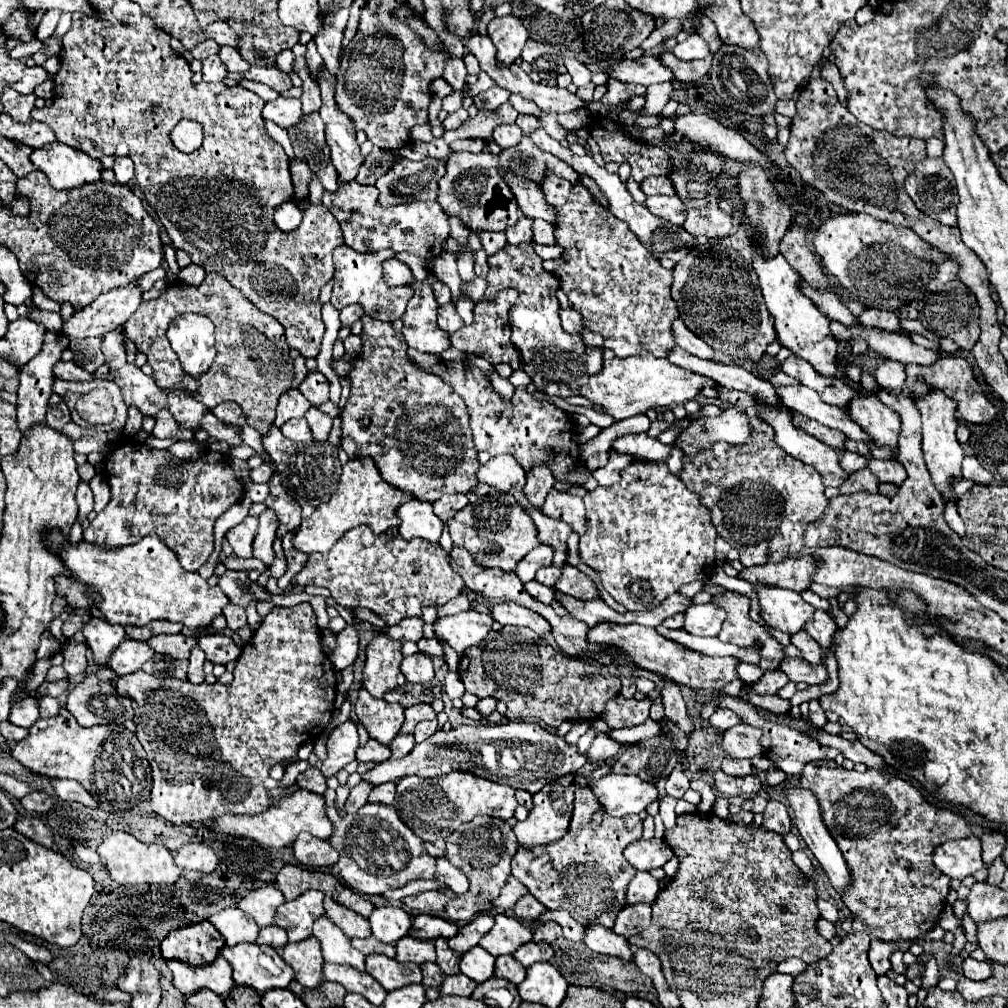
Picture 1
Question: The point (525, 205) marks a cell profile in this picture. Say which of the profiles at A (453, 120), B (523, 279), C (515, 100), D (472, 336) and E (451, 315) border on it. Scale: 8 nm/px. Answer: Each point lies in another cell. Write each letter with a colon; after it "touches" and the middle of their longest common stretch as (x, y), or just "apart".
A: apart
B: apart
C: apart
D: apart
E: apart

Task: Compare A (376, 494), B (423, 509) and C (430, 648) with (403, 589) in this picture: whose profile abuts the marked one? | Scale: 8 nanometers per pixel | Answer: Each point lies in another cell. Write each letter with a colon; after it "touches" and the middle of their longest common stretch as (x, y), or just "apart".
A: touches (344, 533)
B: touches (417, 538)
C: apart

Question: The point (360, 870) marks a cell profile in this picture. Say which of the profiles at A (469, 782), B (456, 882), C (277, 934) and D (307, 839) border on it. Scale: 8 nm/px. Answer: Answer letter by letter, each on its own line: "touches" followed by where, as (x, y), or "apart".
A: touches (407, 825)
B: touches (434, 867)
C: apart
D: touches (336, 850)

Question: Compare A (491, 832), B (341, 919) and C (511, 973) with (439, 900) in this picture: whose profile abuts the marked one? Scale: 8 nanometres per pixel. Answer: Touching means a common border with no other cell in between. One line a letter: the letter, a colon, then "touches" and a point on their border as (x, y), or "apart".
A: touches (445, 905)
B: apart
C: apart

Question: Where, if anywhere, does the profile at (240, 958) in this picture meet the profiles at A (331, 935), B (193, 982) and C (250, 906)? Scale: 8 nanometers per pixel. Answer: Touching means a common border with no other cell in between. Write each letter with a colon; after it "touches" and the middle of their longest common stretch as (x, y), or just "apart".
A: apart
B: touches (230, 966)
C: apart

